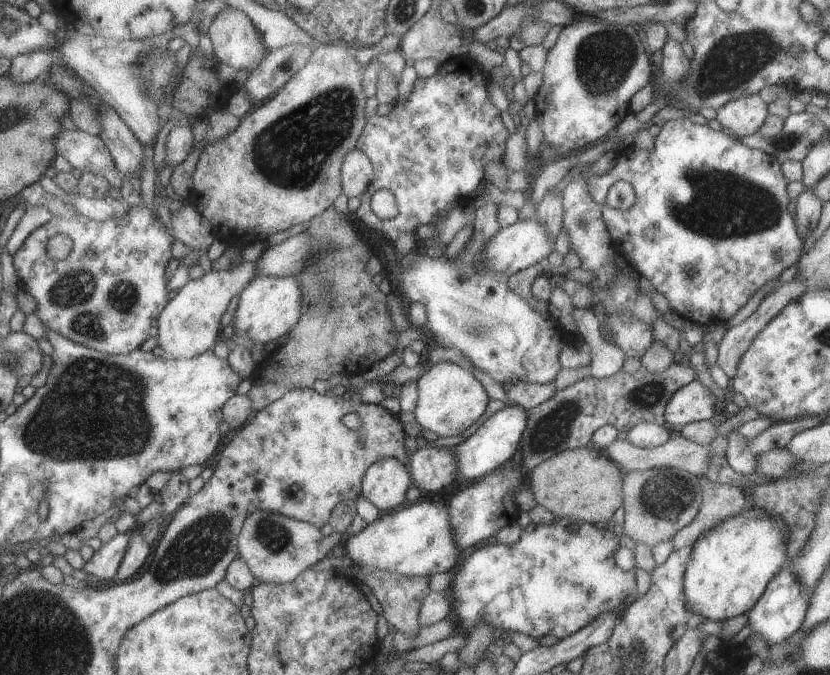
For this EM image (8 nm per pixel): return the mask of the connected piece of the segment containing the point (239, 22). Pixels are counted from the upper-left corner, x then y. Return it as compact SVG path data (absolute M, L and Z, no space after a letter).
M226 5L214 17L207 34L220 63L234 69L255 68L269 52L264 50L266 46L252 19L238 7Z

